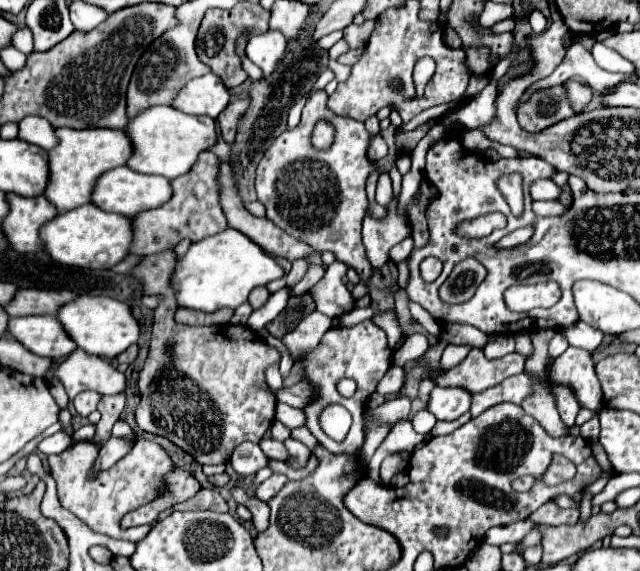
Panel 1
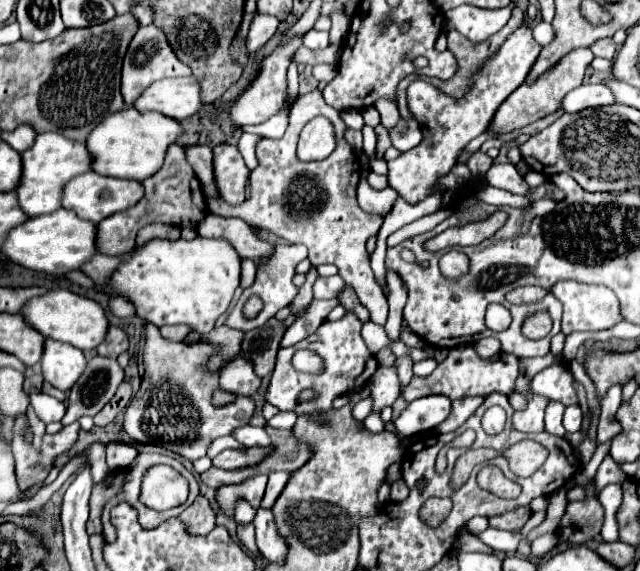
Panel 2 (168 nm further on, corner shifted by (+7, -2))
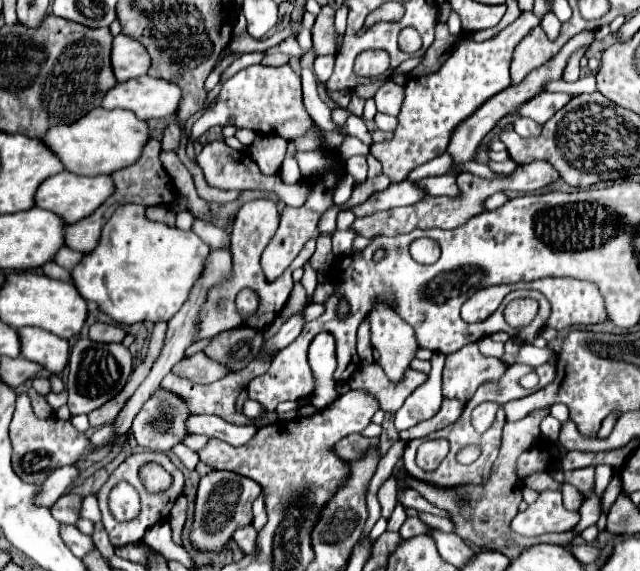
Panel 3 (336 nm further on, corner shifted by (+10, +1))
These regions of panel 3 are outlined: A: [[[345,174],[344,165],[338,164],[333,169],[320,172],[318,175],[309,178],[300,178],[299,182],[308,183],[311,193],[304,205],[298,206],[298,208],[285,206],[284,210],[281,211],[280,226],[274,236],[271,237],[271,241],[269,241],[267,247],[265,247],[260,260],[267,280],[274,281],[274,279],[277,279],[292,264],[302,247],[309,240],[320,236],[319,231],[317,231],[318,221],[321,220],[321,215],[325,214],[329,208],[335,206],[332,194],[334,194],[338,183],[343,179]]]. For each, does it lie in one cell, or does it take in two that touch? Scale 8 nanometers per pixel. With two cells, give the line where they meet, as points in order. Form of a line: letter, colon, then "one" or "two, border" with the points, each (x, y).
A: one

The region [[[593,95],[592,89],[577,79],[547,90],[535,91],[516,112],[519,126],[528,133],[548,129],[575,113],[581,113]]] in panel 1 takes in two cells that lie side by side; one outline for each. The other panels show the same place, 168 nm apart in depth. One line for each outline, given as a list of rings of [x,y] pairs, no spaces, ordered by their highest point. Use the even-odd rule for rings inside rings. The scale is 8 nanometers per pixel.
[[[571,79],[561,85],[564,87],[565,97],[575,113],[581,113],[582,109],[593,99],[593,91],[587,84]]]
[[[561,85],[535,91],[516,113],[521,130],[528,133],[548,129],[575,114]]]

